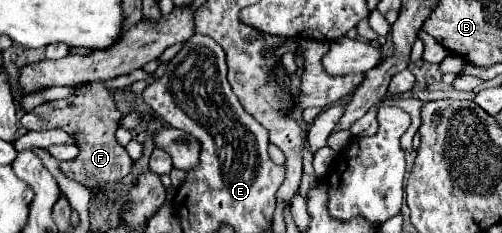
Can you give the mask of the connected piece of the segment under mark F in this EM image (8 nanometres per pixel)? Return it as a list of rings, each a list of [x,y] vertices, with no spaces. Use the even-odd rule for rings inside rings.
[[[102,82],[80,84],[80,86],[76,86],[74,96],[36,106],[32,112],[24,114],[20,122],[26,130],[60,128],[60,130],[68,132],[70,136],[74,136],[78,140],[76,146],[80,148],[80,154],[70,162],[62,162],[60,168],[68,178],[84,184],[88,190],[92,188],[94,182],[118,184],[126,174],[130,174],[132,158],[128,156],[124,146],[118,144],[118,140],[114,136],[118,122],[120,122],[120,112],[114,106],[110,90],[106,90],[102,86]]]

